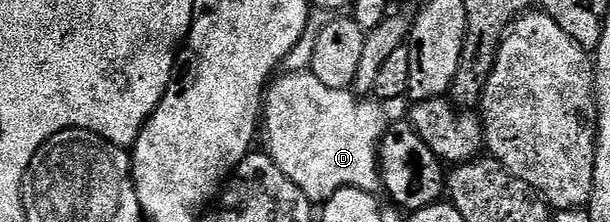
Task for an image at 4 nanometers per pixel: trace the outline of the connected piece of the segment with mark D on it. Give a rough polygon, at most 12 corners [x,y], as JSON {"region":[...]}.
{"region":[[311,72],[269,85],[267,153],[313,203],[375,191],[390,125]]}

